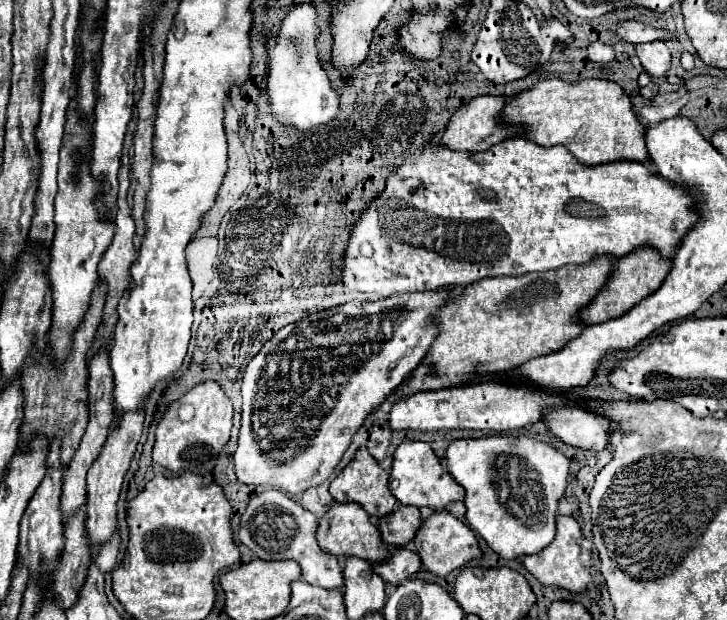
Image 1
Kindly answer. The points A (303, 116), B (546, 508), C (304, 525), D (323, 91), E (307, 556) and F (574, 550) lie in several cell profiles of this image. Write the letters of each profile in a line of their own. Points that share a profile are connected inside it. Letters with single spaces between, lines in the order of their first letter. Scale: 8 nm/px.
A D
B
C E
F

